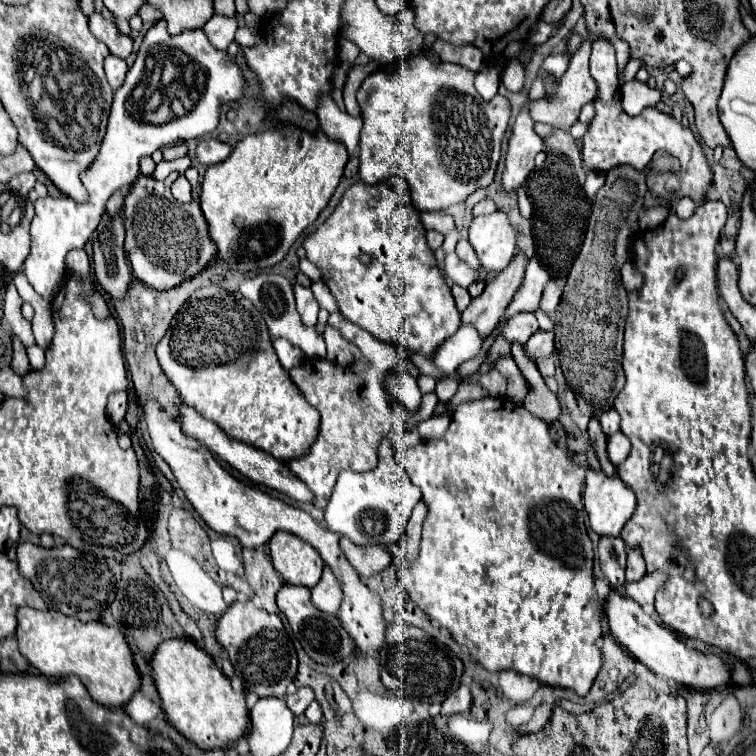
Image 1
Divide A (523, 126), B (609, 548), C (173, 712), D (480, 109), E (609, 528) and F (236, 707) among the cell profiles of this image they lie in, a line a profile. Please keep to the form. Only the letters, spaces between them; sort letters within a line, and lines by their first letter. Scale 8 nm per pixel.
A
B
C F
D
E

